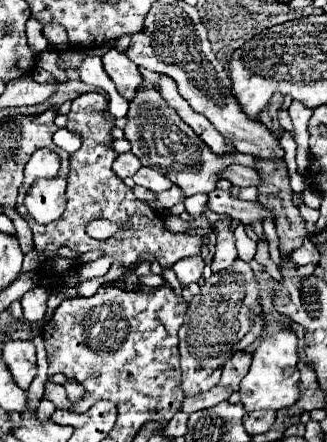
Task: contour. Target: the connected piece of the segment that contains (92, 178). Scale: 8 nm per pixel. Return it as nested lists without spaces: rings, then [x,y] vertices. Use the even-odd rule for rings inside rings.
[[[85,93],[77,97],[71,103],[71,111],[67,115],[67,129],[73,133],[79,133],[81,137],[81,149],[73,155],[69,155],[69,177],[67,177],[67,209],[61,215],[61,219],[41,225],[41,227],[59,227],[61,237],[65,241],[63,247],[69,247],[77,253],[87,253],[91,249],[101,249],[105,255],[113,257],[115,261],[125,263],[125,275],[121,281],[115,281],[113,285],[135,289],[139,285],[135,267],[141,261],[141,253],[155,255],[157,263],[161,267],[171,267],[177,259],[199,255],[203,237],[199,235],[187,235],[187,233],[169,233],[163,225],[163,217],[155,213],[147,203],[139,201],[133,191],[123,185],[123,181],[113,173],[111,165],[117,157],[117,153],[111,147],[111,129],[115,127],[113,117],[107,113],[107,99],[99,93]],[[93,219],[109,219],[113,223],[131,223],[131,227],[119,229],[111,239],[97,241],[91,239],[85,233],[85,225]]]

